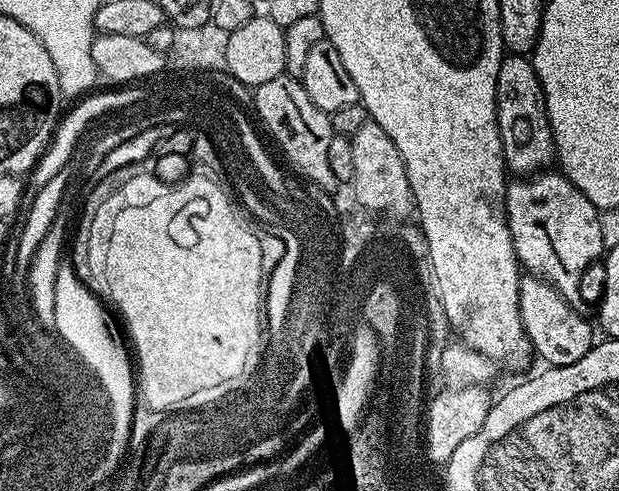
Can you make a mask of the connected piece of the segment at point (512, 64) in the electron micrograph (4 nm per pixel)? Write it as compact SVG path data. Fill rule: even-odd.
M505 55L504 61L498 66L496 121L502 138L504 163L513 177L527 178L539 174L551 165L548 163L553 163L556 147L544 105L544 91L527 55Z

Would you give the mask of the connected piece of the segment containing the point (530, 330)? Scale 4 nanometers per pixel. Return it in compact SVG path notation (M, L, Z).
M531 274L520 278L520 317L524 326L524 335L533 353L537 352L545 365L557 368L570 366L578 358L586 358L592 349L594 337L592 328L575 312L573 301L567 300L553 284Z

